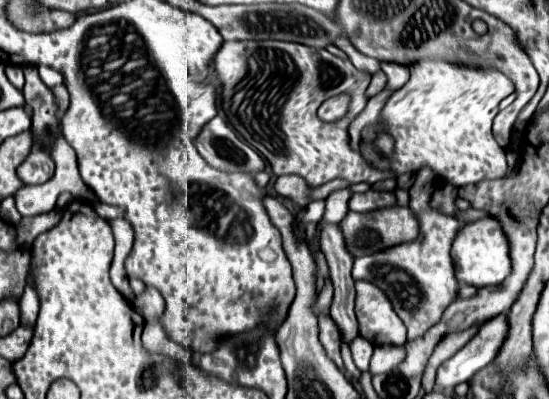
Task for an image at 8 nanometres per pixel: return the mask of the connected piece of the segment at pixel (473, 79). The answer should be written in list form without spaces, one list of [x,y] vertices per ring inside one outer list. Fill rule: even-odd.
[[[420,60],[410,70],[400,64],[382,64],[382,70],[388,76],[388,88],[400,90],[394,92],[382,110],[384,126],[372,124],[362,130],[362,152],[376,168],[404,174],[430,166],[438,178],[454,186],[462,180],[474,184],[505,175],[508,168],[506,151],[492,136],[492,120],[498,114],[498,104],[514,92],[514,84],[504,74],[442,60]],[[380,132],[388,132],[396,138],[396,150],[390,158],[380,156],[370,146],[370,140]]]

